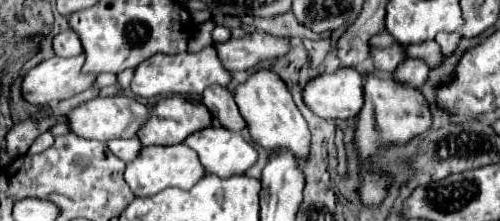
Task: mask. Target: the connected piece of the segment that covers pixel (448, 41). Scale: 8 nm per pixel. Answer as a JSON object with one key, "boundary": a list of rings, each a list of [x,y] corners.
{"boundary":[[[456,31],[456,33],[438,33],[436,41],[440,43],[444,57],[450,57],[450,55],[454,55],[454,51],[460,45],[460,31]]]}

